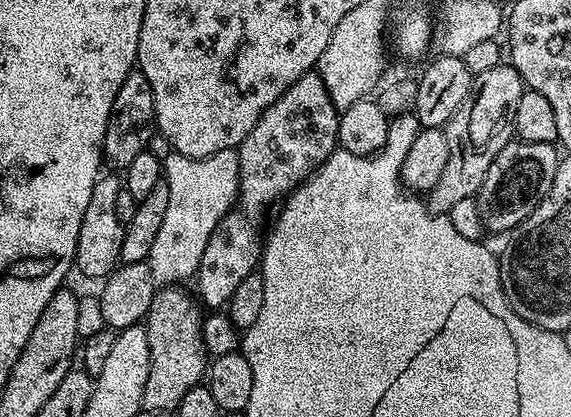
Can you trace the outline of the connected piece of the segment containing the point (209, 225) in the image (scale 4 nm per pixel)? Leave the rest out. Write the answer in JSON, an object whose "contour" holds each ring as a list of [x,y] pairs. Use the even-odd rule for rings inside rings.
{"contour":[[[236,150],[217,151],[208,157],[186,157],[180,153],[168,152],[168,157],[162,158],[163,177],[169,187],[169,208],[165,210],[165,219],[161,222],[161,231],[157,231],[157,240],[153,242],[153,251],[146,263],[151,268],[151,274],[156,286],[171,287],[182,277],[194,278],[195,267],[201,259],[201,251],[205,251],[205,243],[209,235],[217,227],[222,217],[231,212],[239,196],[239,154]]]}

